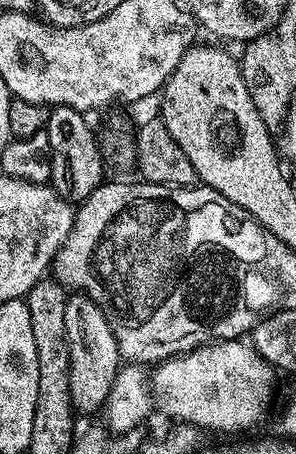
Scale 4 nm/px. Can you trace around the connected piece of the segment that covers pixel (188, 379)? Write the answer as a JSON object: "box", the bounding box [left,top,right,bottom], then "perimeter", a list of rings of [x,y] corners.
{"box":[152,338,276,434],"perimeter":[[[238,338],[208,342],[196,350],[186,351],[176,357],[168,358],[154,367],[152,375],[153,398],[159,406],[175,418],[176,423],[198,426],[200,431],[221,430],[233,434],[237,430],[247,430],[261,421],[271,406],[271,393],[275,390],[276,367],[271,366],[255,351],[250,341]]]}

